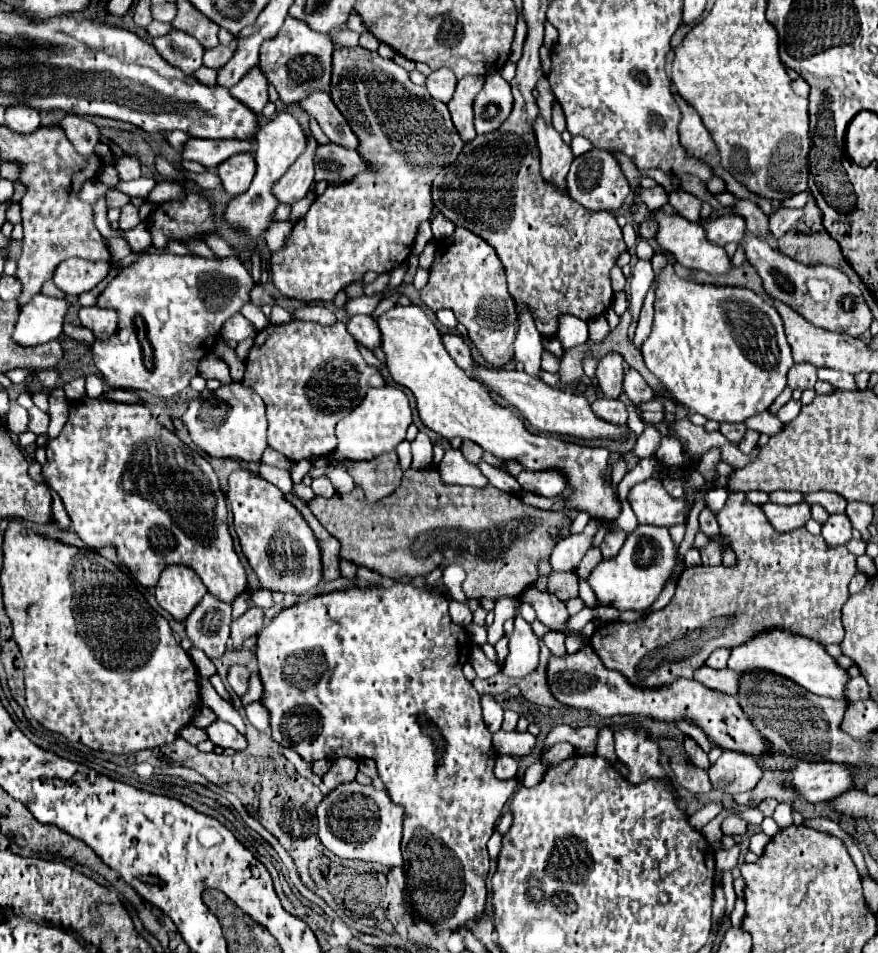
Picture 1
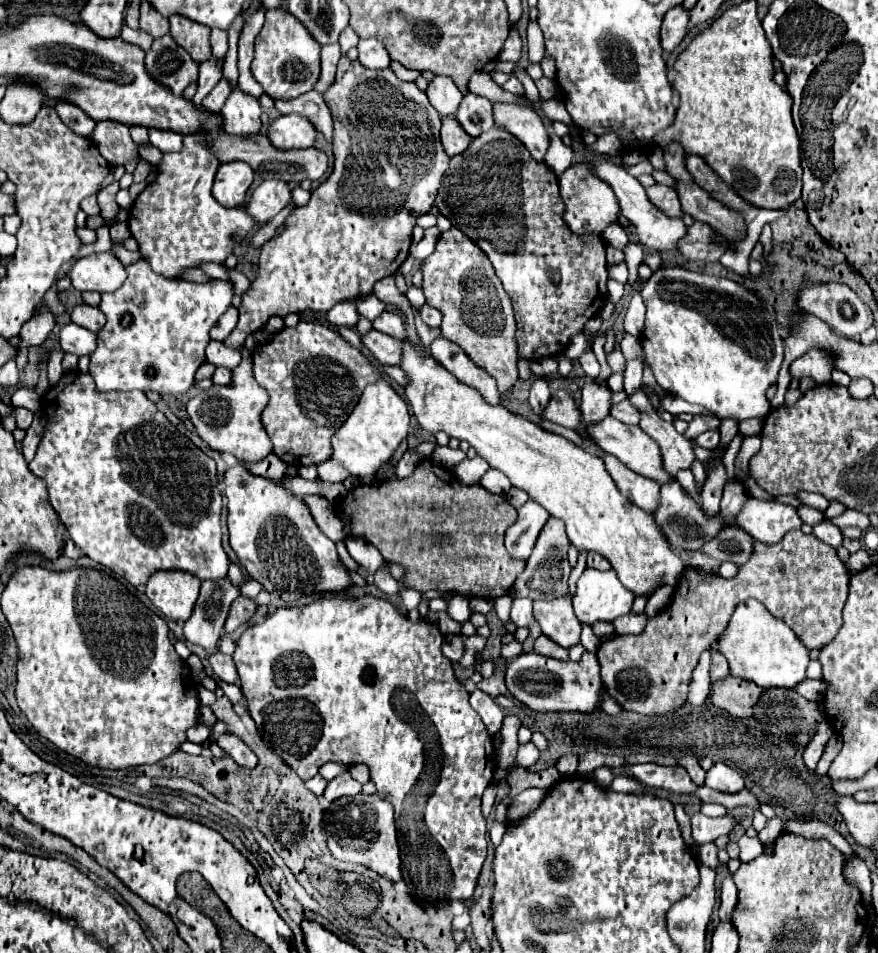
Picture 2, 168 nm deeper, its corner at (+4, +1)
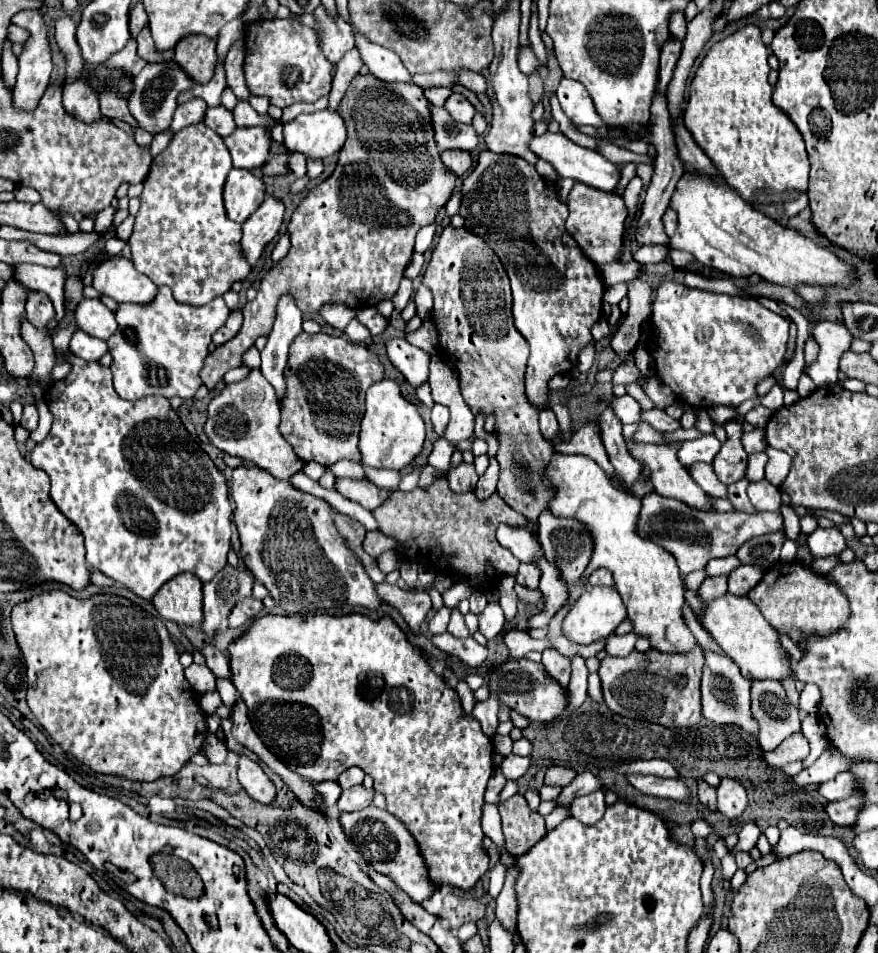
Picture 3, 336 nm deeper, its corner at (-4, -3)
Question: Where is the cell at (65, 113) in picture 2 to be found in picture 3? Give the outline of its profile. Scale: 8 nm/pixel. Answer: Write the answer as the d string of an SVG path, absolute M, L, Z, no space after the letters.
M76 79L76 81L68 81L64 85L64 109L68 111L68 115L72 115L74 119L78 117L78 121L84 123L96 123L102 119L100 107L98 107L98 97L96 93L92 93L92 89L88 89L88 83Z

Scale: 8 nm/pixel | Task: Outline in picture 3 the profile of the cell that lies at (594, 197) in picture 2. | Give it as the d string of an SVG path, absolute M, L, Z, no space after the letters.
M576 183L568 195L568 209L570 215L566 219L566 229L572 239L596 261L596 265L614 263L616 255L622 247L622 233L624 233L624 219L626 219L626 205L620 195L604 193L600 189L592 189L584 183Z

